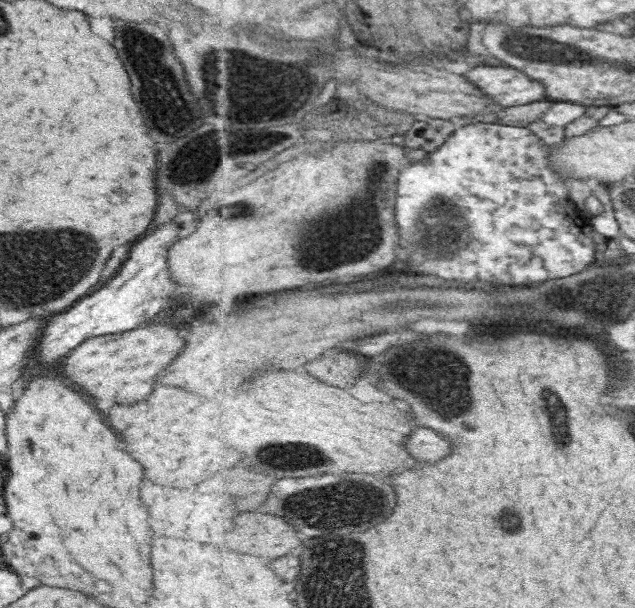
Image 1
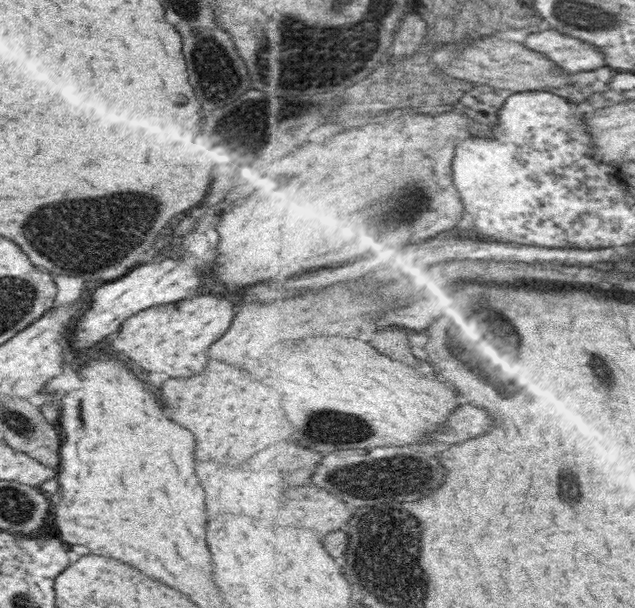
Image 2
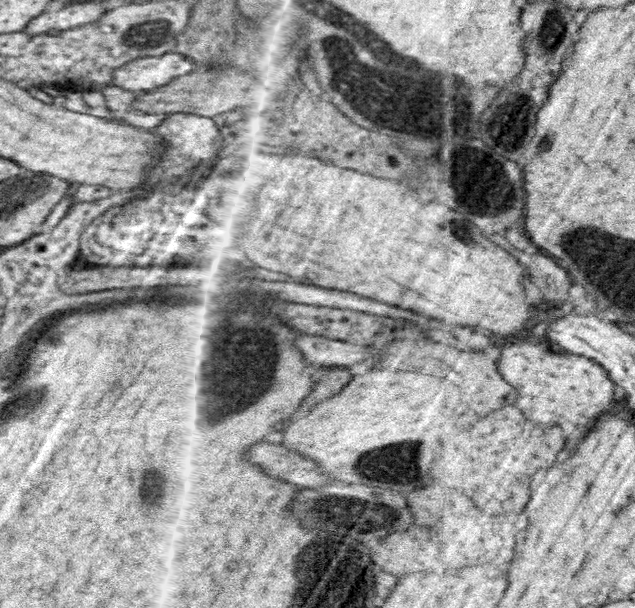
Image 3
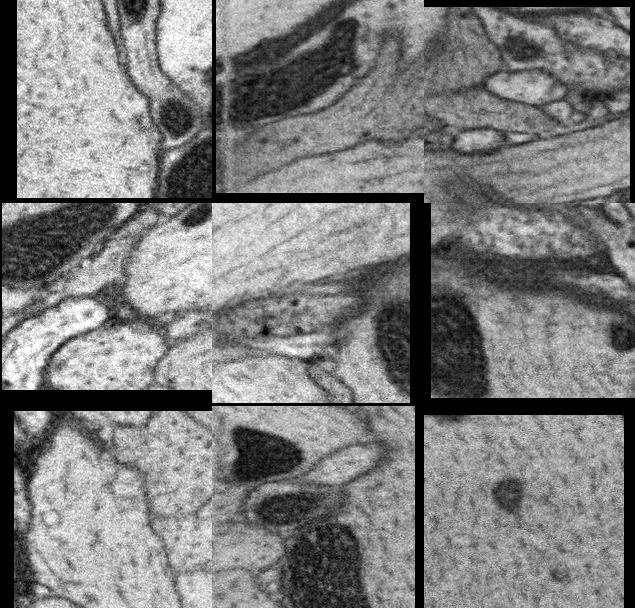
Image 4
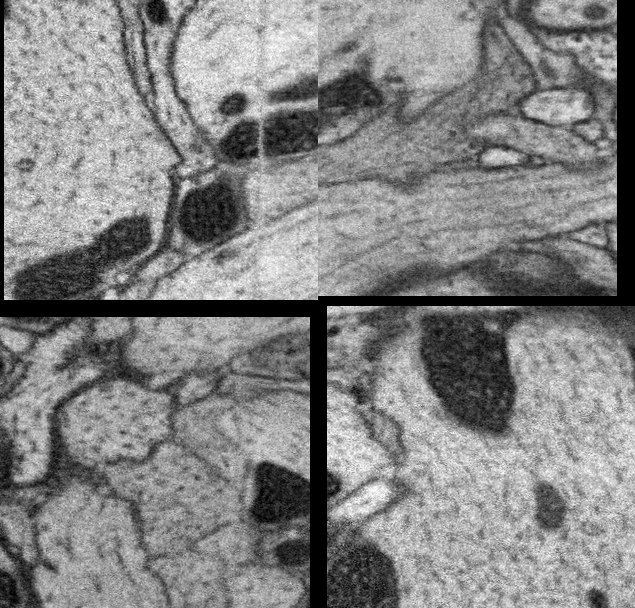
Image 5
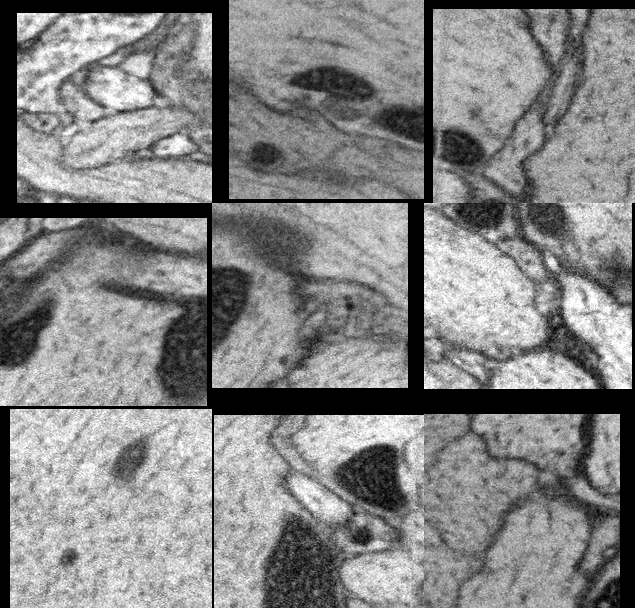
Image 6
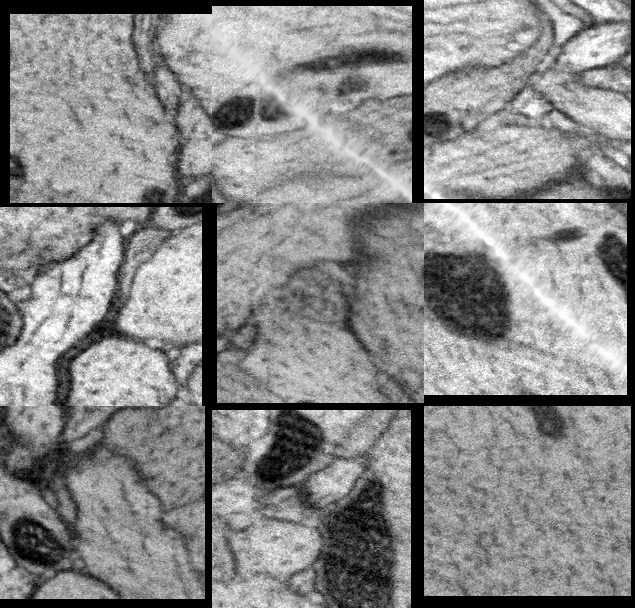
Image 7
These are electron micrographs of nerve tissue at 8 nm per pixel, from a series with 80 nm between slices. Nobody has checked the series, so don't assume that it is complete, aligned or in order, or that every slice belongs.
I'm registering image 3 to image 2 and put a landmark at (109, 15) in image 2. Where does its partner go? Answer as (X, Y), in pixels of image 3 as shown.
(614, 65)

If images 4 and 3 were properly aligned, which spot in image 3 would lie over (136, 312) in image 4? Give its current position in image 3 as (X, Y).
(534, 338)

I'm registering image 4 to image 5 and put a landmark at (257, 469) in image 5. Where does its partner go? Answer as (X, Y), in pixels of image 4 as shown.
(234, 430)

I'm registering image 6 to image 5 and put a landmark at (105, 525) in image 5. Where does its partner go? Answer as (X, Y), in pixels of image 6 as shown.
(526, 520)

